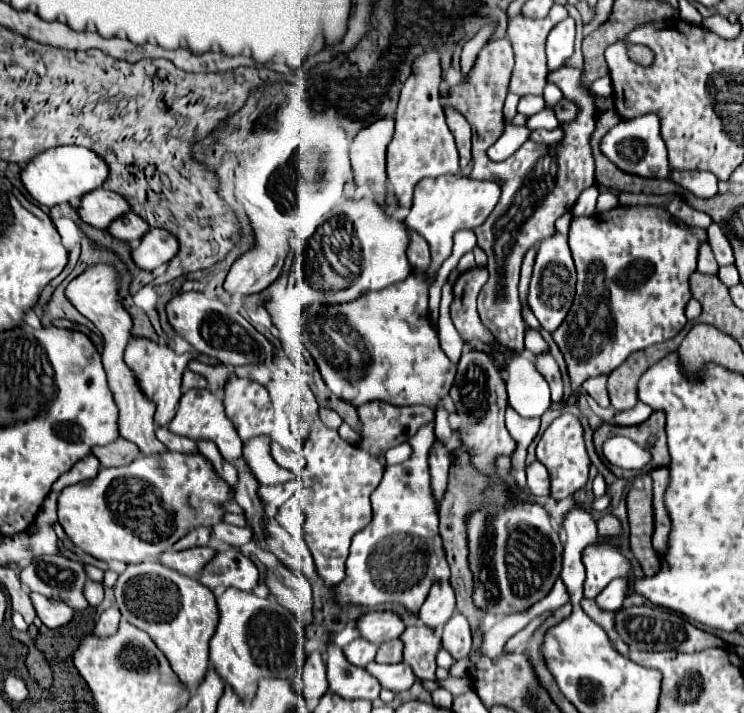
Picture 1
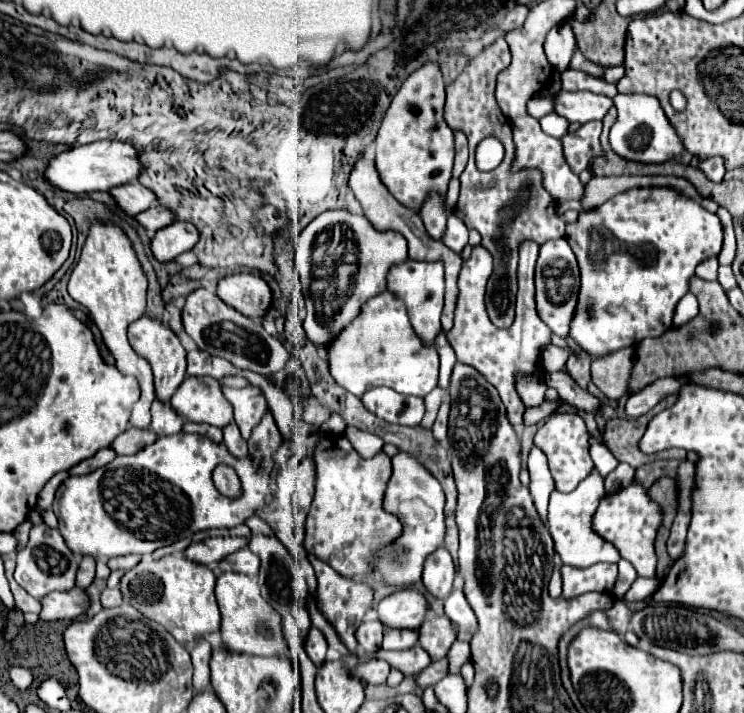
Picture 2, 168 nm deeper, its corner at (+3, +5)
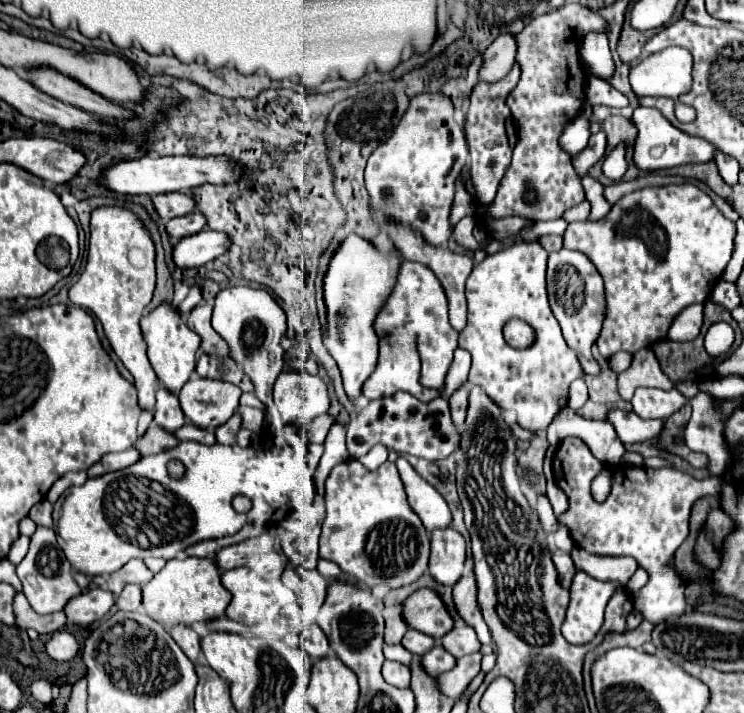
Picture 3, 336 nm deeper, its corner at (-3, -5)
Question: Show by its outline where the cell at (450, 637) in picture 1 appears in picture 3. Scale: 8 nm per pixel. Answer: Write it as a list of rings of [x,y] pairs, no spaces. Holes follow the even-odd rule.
[[[469,572],[469,576],[463,576],[455,586],[453,586],[453,600],[457,606],[457,612],[463,616],[463,620],[475,628],[481,644],[491,644],[491,632],[479,612],[477,604],[477,588],[475,588],[475,576]]]

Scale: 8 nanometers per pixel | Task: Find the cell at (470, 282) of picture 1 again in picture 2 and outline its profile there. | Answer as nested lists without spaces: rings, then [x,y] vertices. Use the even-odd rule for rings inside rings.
[[[523,242],[519,248],[519,292],[516,295],[515,322],[509,328],[497,328],[487,314],[485,302],[487,282],[493,272],[493,258],[483,246],[475,246],[471,258],[463,262],[459,272],[459,298],[455,308],[455,326],[447,332],[447,338],[457,354],[457,360],[463,364],[473,366],[479,370],[499,392],[505,408],[507,418],[513,426],[523,426],[523,412],[525,406],[515,392],[515,372],[539,372],[539,348],[549,342],[551,330],[541,322],[535,310],[533,298],[533,270],[537,260],[539,246],[535,242]]]

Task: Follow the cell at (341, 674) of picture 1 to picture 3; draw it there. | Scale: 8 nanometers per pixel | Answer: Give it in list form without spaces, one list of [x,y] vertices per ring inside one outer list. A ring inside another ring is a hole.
[[[385,660],[383,678],[397,688],[409,688],[409,666],[405,666],[401,662]]]

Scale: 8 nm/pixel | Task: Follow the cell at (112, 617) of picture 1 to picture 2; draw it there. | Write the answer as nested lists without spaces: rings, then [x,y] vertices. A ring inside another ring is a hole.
[[[107,588],[107,590],[103,590],[103,594],[101,594],[101,606],[103,608],[115,608],[115,606],[119,606],[123,602],[123,598],[121,598],[121,592],[119,592],[119,588]]]

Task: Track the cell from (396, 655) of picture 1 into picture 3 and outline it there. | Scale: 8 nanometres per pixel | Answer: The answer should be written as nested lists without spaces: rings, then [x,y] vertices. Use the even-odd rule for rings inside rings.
[[[409,628],[407,634],[403,636],[403,646],[411,652],[411,654],[417,654],[417,656],[423,656],[427,654],[433,646],[435,646],[435,640],[419,630],[413,630]]]

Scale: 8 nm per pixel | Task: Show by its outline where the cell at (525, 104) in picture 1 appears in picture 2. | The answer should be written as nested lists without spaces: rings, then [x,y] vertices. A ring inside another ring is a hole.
[[[561,90],[553,96],[553,110],[567,118],[569,122],[585,124],[589,120],[603,120],[607,110],[613,106],[613,100],[607,96],[599,96],[587,90],[567,92]]]

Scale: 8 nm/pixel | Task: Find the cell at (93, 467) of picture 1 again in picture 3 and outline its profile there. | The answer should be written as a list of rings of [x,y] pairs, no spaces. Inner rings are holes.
[[[129,448],[129,450],[123,450],[123,452],[111,452],[111,454],[103,456],[103,460],[99,460],[99,464],[93,464],[87,470],[87,474],[89,476],[101,476],[101,474],[107,474],[107,472],[123,470],[123,468],[135,464],[139,458],[141,458],[141,454],[139,454],[137,448]]]

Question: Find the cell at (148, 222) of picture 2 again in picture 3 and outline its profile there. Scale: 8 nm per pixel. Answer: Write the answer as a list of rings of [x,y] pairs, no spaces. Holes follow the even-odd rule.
[[[191,212],[187,216],[179,216],[167,222],[167,232],[171,236],[171,244],[177,244],[185,236],[193,236],[205,228],[207,218],[201,212]]]

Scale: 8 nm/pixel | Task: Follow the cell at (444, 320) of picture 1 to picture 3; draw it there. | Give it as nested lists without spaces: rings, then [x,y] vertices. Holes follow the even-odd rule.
[[[385,224],[383,226],[389,236],[393,238],[397,250],[401,252],[401,256],[405,260],[411,260],[411,262],[419,262],[427,268],[433,270],[433,274],[439,278],[445,294],[447,294],[447,300],[449,300],[449,320],[451,320],[451,326],[455,330],[463,330],[465,328],[465,322],[467,322],[467,302],[465,302],[465,280],[469,278],[471,270],[473,270],[473,258],[465,256],[465,254],[457,254],[457,252],[451,252],[449,248],[435,248],[431,244],[425,244],[425,240],[411,228],[407,226],[399,226],[399,224]]]

